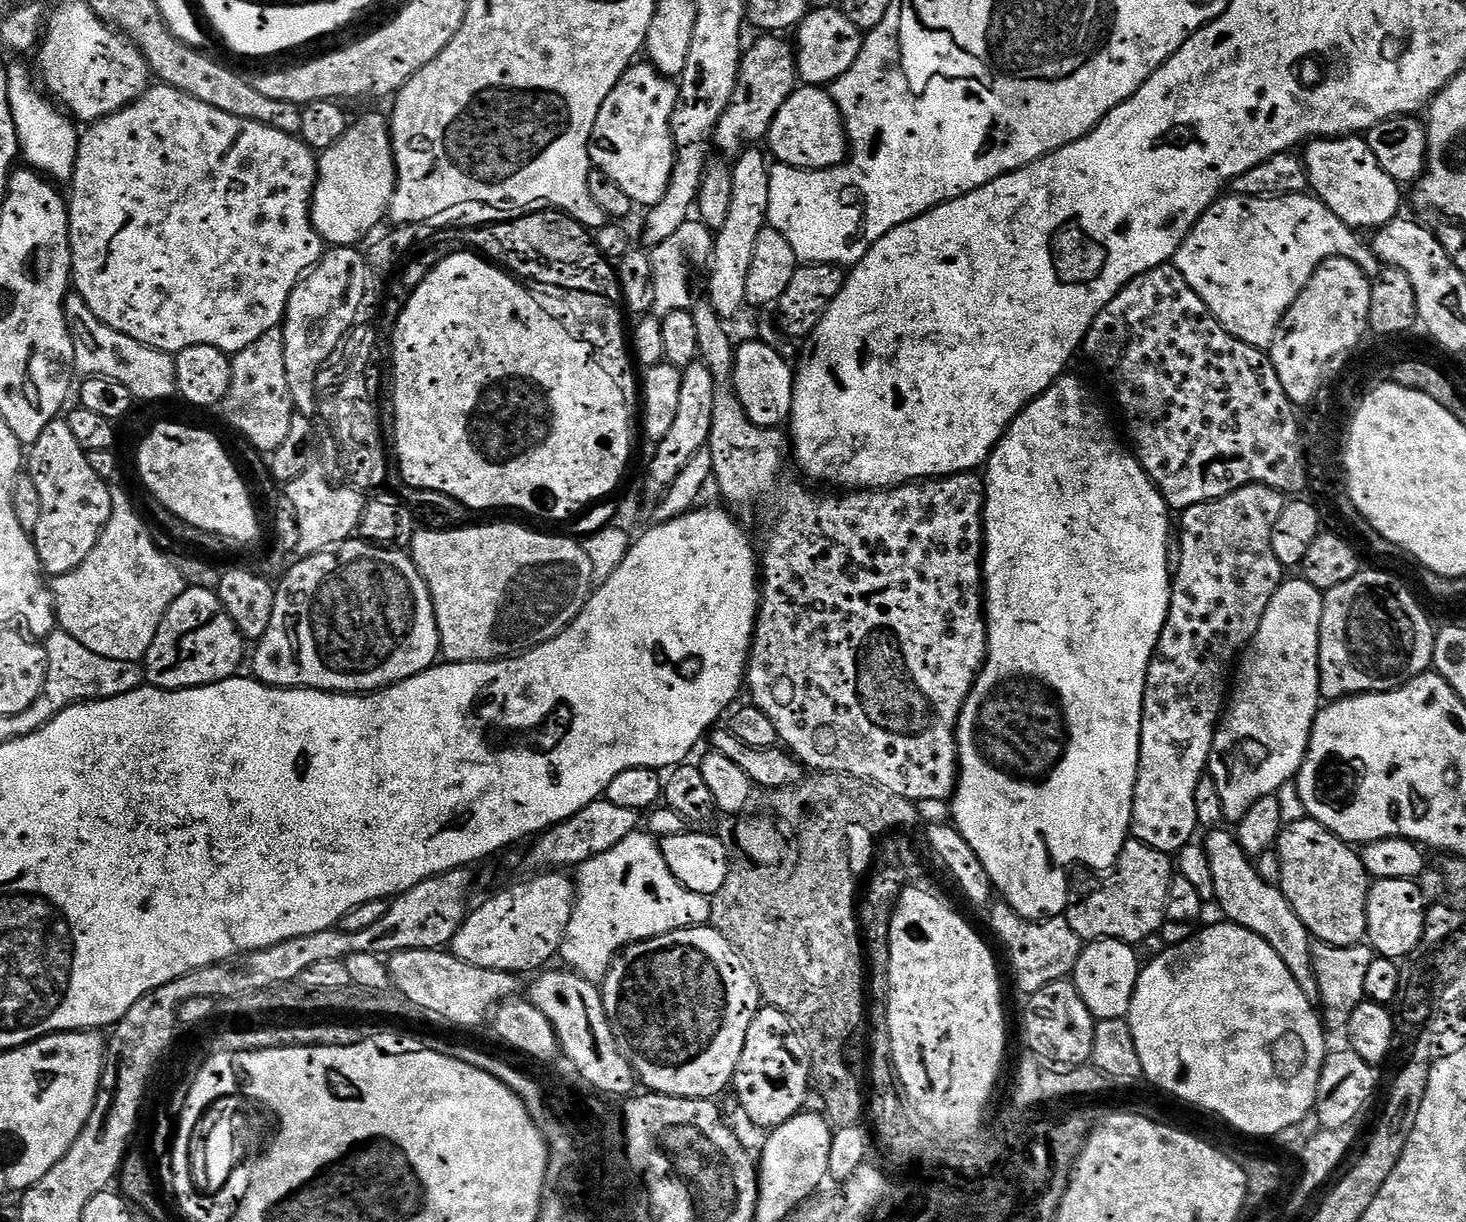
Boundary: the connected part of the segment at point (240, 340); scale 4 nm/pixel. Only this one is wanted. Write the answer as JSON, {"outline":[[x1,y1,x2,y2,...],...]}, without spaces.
{"outline":[[161,83,149,87,133,104,103,116,85,128,79,137,76,169,70,181,72,196,70,192,66,203,68,237,72,247,71,283,91,312,106,326,134,338,134,342,142,342,154,350,169,354,181,352,190,346,214,346,223,352,235,354,258,342,266,330,281,327,290,294,320,263,320,257,326,251,326,245,316,233,311,220,317,153,299,135,271,128,269,124,226,114,226,110,206,106,206,102]]}

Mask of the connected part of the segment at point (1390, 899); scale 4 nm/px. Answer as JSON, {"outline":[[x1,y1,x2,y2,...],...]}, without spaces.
{"outline":[[1379,880,1368,889,1367,943,1377,957,1403,961,1424,938,1426,931,1426,903,1424,892,1413,880]]}

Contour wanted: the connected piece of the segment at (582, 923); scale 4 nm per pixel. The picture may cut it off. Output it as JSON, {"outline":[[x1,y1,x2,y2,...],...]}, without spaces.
{"outline":[[644,830,631,832,618,846,591,856,587,862,579,865,574,876,574,887,576,899,568,931,572,934,580,932,580,948,576,948,572,938,565,939,562,945,563,963,595,985,599,985,608,976,612,961,629,944,637,944,639,940,653,940,656,936,670,934,674,930,702,927,712,919,711,899,694,894,694,890,686,890,686,886,682,886,682,882,670,874,670,866,666,866,666,858,662,858,657,837]]}

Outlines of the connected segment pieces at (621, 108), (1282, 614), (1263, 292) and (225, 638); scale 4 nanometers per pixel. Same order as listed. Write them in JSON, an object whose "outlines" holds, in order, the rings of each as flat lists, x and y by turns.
{"outlines":[[[633,63,620,76,620,81,610,90,606,102,598,110,598,118,594,122,592,143,590,145,592,163,601,168,626,194,630,194,633,205,653,206,662,202,671,184,672,171,675,168,676,148,672,139,671,116,674,114,677,95,677,85,667,76,661,76,660,71,651,63]],[[1285,579,1274,598,1270,598,1270,606,1266,606,1266,614,1254,638,1239,657,1238,671,1230,688,1230,699,1222,713,1208,759,1207,775,1217,784,1225,821,1241,820,1250,810,1250,806,1258,802,1258,798,1279,793,1280,787,1287,780,1295,781,1300,767,1304,765,1316,713,1322,707,1320,627,1324,613,1324,597,1325,593,1317,590,1308,580]],[[1237,194,1225,195,1223,198,1211,204,1200,216,1197,222,1189,232,1188,237,1182,242,1180,251,1174,257,1174,263,1179,268,1182,278,1193,288,1198,294,1198,298,1202,298,1202,302,1206,302,1209,313,1215,318,1230,335,1238,338,1242,342,1246,342,1250,346,1261,350,1271,349,1274,338,1276,337,1276,329,1279,328,1282,318,1292,312,1292,307,1297,298,1304,295,1304,289,1307,288,1310,278,1318,270,1318,266,1322,262,1326,262,1335,256,1347,256,1348,249,1347,231,1342,230,1339,218,1332,213,1327,206,1320,201,1315,195,1286,195,1286,196,1244,196]],[[185,587,162,618,142,667,147,683,153,688,201,688,237,675,244,660,244,647,246,641,230,614,226,614,219,595]]]}

